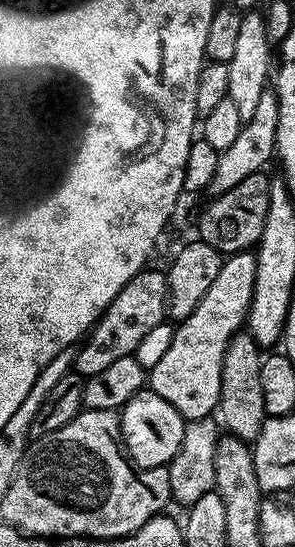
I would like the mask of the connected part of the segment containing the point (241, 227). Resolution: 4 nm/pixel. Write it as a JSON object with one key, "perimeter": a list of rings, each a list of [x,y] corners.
{"perimeter":[[[260,172],[253,176],[245,176],[241,184],[233,184],[224,194],[216,194],[211,203],[203,210],[199,218],[198,237],[205,244],[217,248],[220,254],[239,254],[243,250],[251,250],[256,245],[265,228],[265,216],[269,212],[269,192],[272,179]]]}

